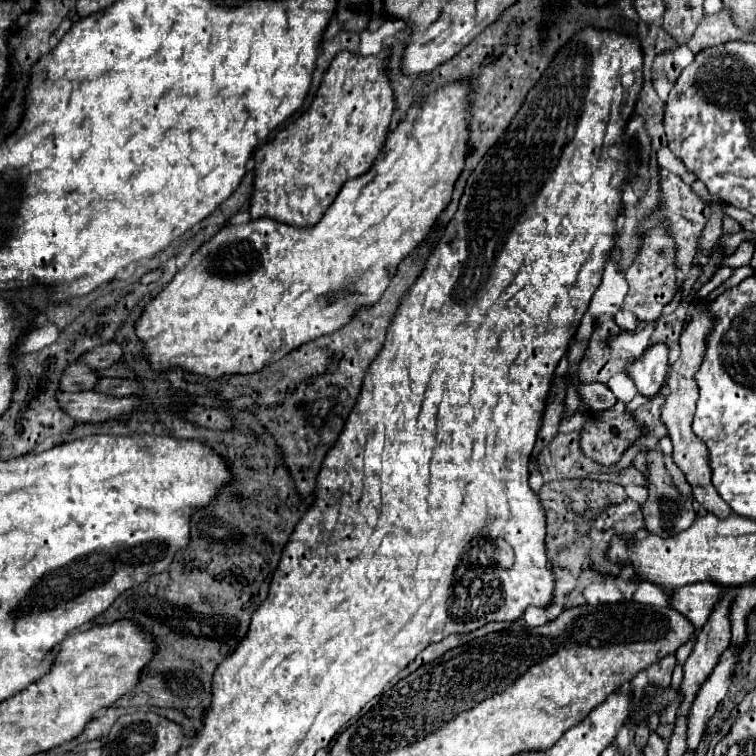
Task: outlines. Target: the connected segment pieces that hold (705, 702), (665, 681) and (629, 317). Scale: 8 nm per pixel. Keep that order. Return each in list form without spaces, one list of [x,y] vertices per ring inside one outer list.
[[[726,650],[718,662],[718,666],[714,668],[714,672],[708,676],[708,680],[704,682],[704,686],[700,688],[690,716],[688,716],[688,750],[696,750],[698,742],[706,730],[706,724],[710,720],[710,716],[714,714],[718,702],[726,696],[728,686],[730,686],[730,678],[734,674],[734,666],[738,662],[738,654]]]
[[[666,656],[660,662],[652,664],[646,672],[648,672],[648,684],[654,688],[668,688],[670,686],[670,678],[676,666],[676,658],[674,656]]]
[[[620,310],[614,320],[616,320],[616,324],[618,324],[624,332],[634,332],[634,330],[638,328],[638,320],[636,320],[634,314],[630,314],[628,310]]]

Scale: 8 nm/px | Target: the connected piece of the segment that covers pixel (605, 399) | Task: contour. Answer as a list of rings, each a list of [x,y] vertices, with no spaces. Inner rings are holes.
[[[580,384],[578,392],[582,396],[582,400],[586,402],[586,406],[594,412],[602,412],[608,410],[610,406],[614,406],[618,402],[618,398],[612,394],[612,390],[606,384]]]

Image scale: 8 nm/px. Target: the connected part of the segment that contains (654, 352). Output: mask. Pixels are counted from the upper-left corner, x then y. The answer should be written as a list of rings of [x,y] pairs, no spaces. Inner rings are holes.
[[[654,344],[630,366],[630,378],[634,380],[642,396],[658,394],[666,376],[668,376],[668,348],[664,344]]]

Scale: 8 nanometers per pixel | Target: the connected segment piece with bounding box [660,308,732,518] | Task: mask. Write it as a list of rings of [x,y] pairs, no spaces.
[[[696,308],[692,314],[692,322],[684,328],[684,332],[680,334],[680,356],[678,360],[670,366],[670,376],[668,376],[668,386],[670,386],[670,396],[666,398],[666,404],[662,408],[662,422],[668,428],[670,440],[674,444],[674,452],[672,458],[676,462],[676,466],[684,472],[686,480],[692,486],[692,494],[694,498],[712,514],[716,514],[718,518],[728,518],[728,514],[732,512],[730,506],[722,500],[722,496],[716,492],[712,478],[710,478],[710,466],[708,466],[708,452],[706,446],[696,438],[696,434],[692,432],[692,416],[694,416],[694,406],[698,400],[698,386],[694,382],[694,372],[698,370],[702,358],[704,358],[704,346],[706,346],[706,334],[712,328],[712,318],[710,312],[704,308],[702,312]]]

